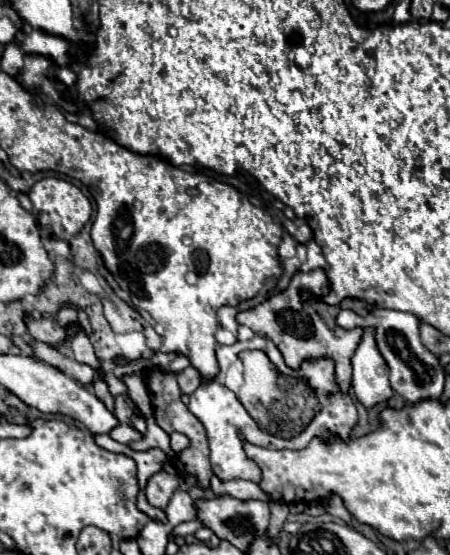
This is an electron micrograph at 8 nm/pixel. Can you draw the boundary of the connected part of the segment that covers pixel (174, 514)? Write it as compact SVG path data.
M177 490L167 506L167 518L169 518L169 526L177 526L179 522L187 522L187 520L195 520L195 508L193 508L193 500L187 492L183 490Z

